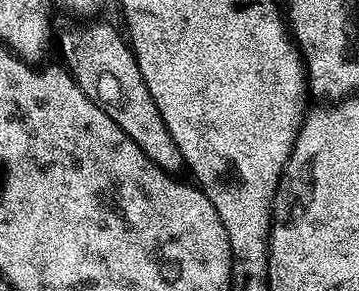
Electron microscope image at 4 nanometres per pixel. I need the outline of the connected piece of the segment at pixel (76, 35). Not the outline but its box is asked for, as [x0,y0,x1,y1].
[61,23,185,174]

